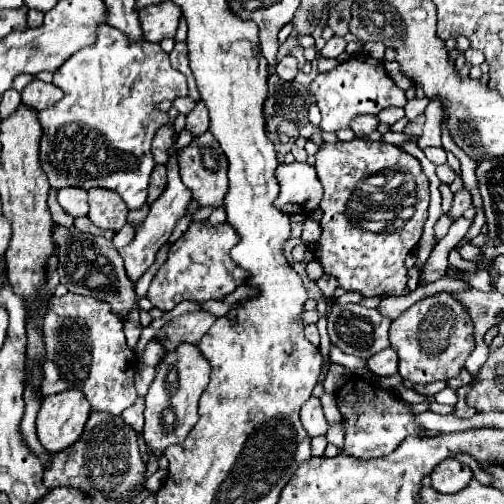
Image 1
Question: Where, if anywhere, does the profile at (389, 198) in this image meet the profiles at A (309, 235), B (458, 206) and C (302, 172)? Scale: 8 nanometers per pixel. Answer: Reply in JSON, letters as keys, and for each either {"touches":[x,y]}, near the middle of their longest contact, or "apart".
{"A":{"touches":[320,233]},"B":"apart","C":{"touches":[321,185]}}

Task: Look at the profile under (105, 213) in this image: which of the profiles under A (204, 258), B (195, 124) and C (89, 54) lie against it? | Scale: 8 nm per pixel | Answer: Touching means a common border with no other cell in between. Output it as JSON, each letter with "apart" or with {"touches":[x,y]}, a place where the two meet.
{"A":"apart","B":"apart","C":{"touches":[113,191]}}

